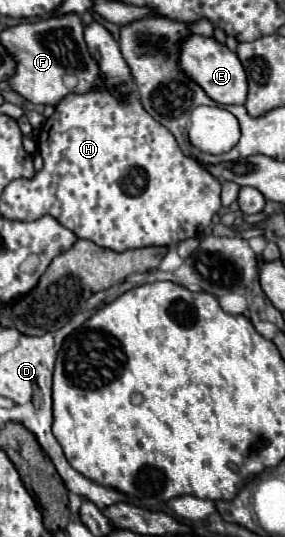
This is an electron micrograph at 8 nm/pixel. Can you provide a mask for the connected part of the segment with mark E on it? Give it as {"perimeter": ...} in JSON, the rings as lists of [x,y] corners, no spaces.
{"perimeter":[[[193,34],[183,40],[181,48],[181,70],[191,76],[209,98],[213,98],[217,104],[243,104],[247,98],[247,76],[245,70],[237,58],[235,52],[231,52],[227,46],[217,44],[215,38],[203,38],[199,34]]]}

